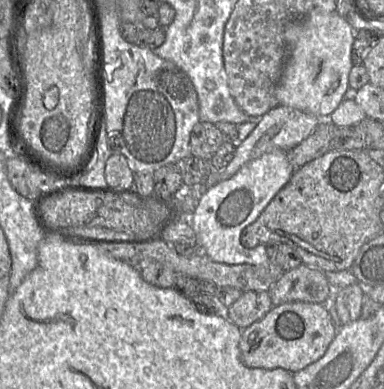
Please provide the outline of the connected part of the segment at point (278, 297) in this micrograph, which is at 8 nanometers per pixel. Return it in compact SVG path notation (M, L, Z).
M301 264L285 271L268 292L273 306L278 306L295 301L327 304L334 290L324 272Z

